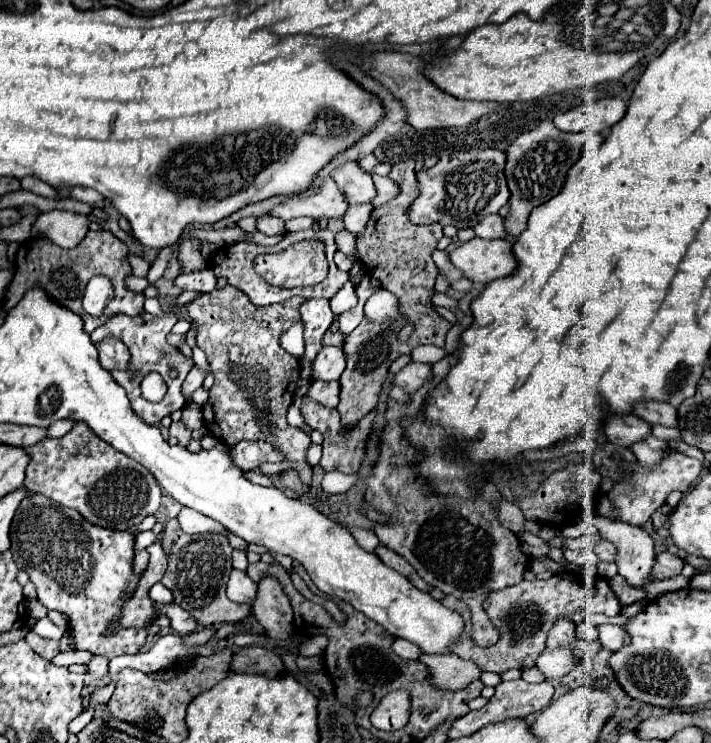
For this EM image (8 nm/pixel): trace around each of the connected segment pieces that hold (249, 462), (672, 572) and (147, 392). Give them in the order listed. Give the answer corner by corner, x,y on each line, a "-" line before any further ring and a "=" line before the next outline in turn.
241,440
237,444
233,444
233,462
243,470
257,470
259,464
263,462
279,462
283,458
283,454
265,444
265,442
249,442
249,440
=
661,552
661,554
657,554
657,562
655,562
651,574
657,580
673,578
673,576
679,576
681,574
683,566
685,566
685,562
679,556
675,556
671,552
=
149,372
149,376
145,376
145,380
141,380
141,392
143,392
145,400
157,402
157,400
163,400
163,396
167,392
167,384
159,372

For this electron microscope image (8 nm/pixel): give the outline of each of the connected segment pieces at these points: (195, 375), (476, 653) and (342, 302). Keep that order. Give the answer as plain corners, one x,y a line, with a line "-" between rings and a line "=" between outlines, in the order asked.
193,366
191,372
187,374
187,378
185,378
185,382
183,382
183,388
181,388
181,392
183,392
187,404
191,402
191,394
193,394
197,388
203,386
203,378
205,378
205,374
203,374
203,370
199,370
197,366
=
563,572
563,574
551,576
549,580
522,580
518,584
499,590
499,592
491,592
487,596
487,600
483,602
483,610
487,612
489,620
493,622
495,630
499,632
499,642
489,648
481,648
473,642
469,630
465,628
465,632
463,632
465,636
461,636
461,640
453,648
453,652
461,658
473,660
481,670
501,674
509,668
517,668
517,670
533,668
537,656
545,648
547,634
555,620
567,618
567,620
573,620
575,624
581,624
583,618
593,616
593,614
607,612
605,616
615,616
621,610
621,606
607,580
603,580
603,590
601,590
601,586
595,586
595,584
585,586
581,576
=
347,282
333,298
331,298
331,310
339,316
351,308
357,306
357,294
355,294
355,286
351,282

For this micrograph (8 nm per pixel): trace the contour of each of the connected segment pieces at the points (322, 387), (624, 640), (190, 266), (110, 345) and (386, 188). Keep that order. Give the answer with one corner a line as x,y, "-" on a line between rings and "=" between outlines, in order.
315,380
307,390
309,400
317,400
325,408
335,408
339,402
339,382
=
605,624
599,628
599,642
607,648
607,650
617,650
623,648
625,644
629,644
629,634
625,632
623,626
617,624
=
185,240
179,246
177,260
181,264
181,274
189,274
195,270
205,270
209,264
201,256
201,244
197,240
=
105,338
97,344
99,350
99,362
105,370
117,370
129,366
129,350
125,344
117,338
=
373,174
373,182
375,182
375,188
377,188
377,196
373,198
373,206
381,206
381,204
387,204
393,196
397,196
397,184
393,184
393,180
389,180
387,176
379,176
379,174

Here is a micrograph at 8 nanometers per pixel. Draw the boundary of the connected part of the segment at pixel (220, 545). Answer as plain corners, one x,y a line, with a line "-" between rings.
169,520
163,530
161,544
167,554
167,572
163,584
171,590
175,602
185,608
201,626
217,626
221,622
241,622
251,614
245,604
233,604
225,594
229,580
233,548
219,534
185,534
177,520

